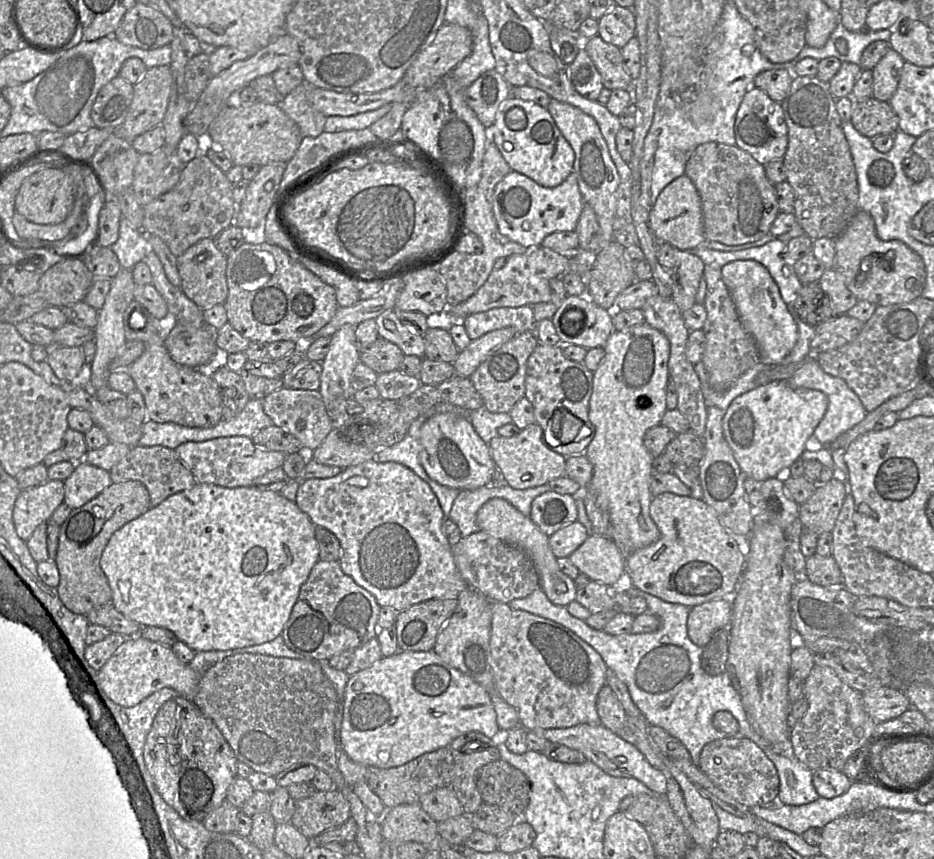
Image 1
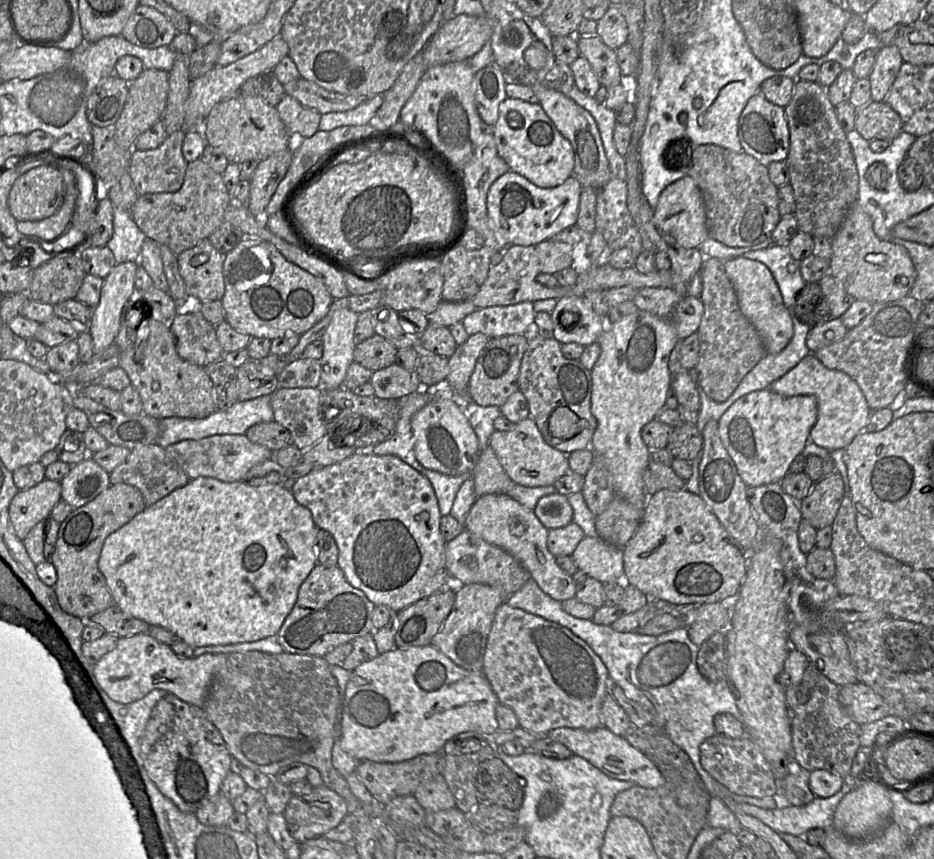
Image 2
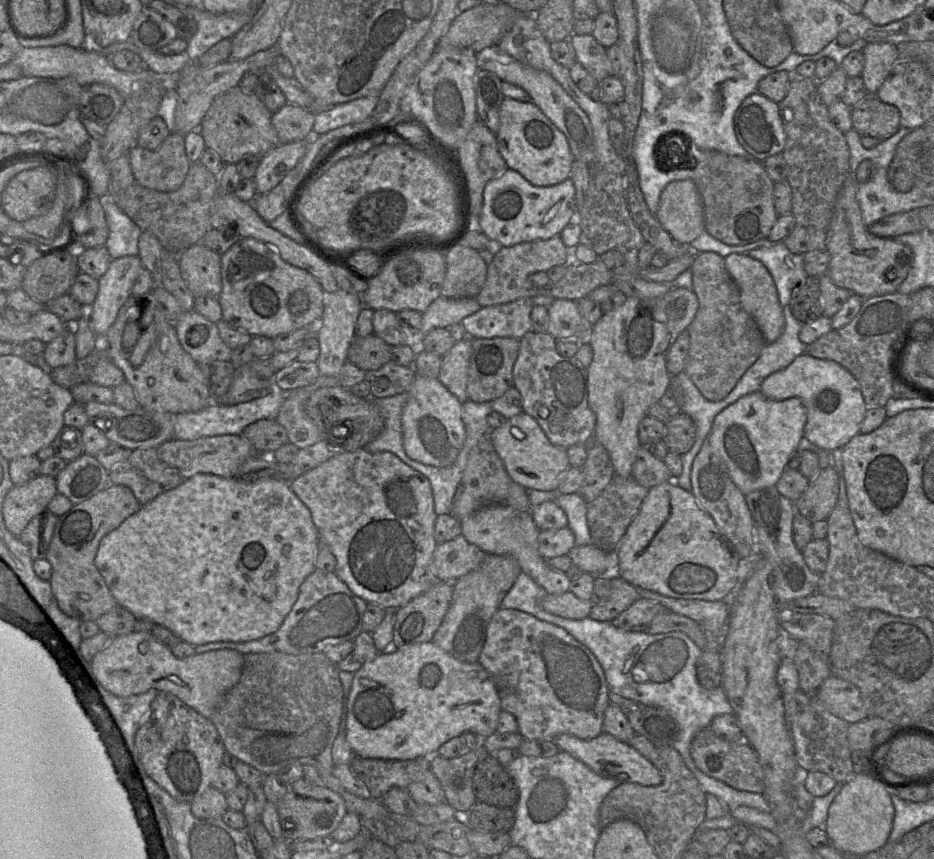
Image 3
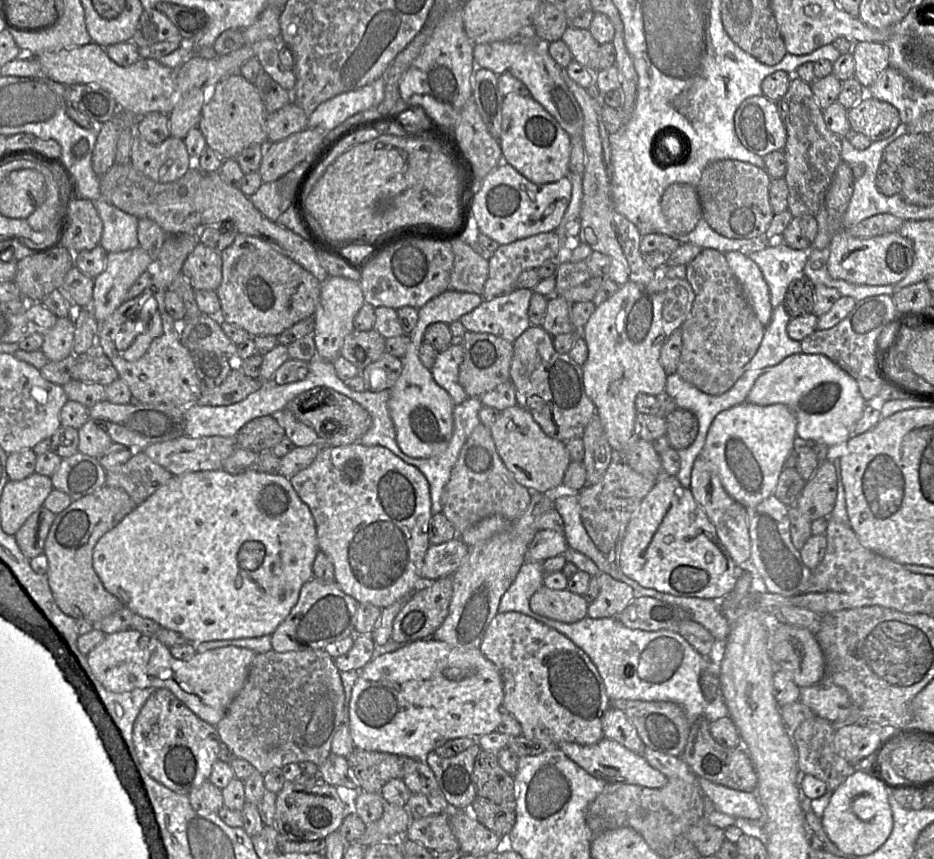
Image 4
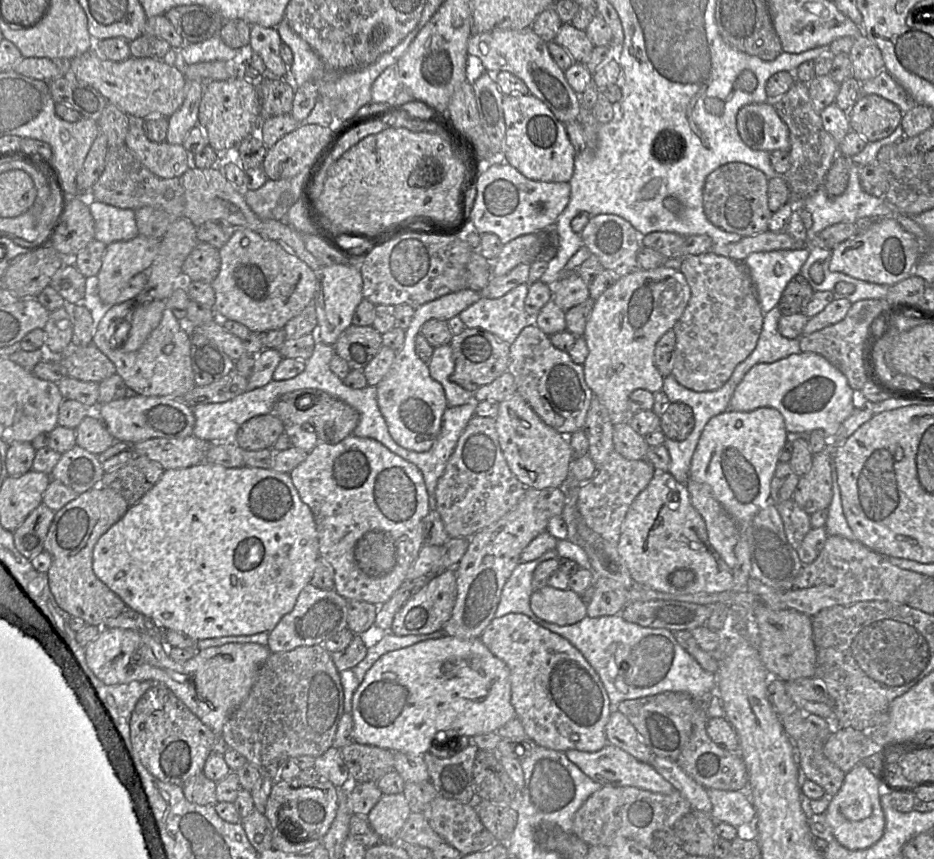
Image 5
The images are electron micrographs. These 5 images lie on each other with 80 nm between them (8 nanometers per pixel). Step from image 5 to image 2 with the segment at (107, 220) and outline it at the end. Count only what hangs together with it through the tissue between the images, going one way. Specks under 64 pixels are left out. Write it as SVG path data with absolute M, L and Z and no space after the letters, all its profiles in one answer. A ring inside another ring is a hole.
M114 206L113 236L106 246L112 251L116 264L138 262L146 238L133 220L130 211Z

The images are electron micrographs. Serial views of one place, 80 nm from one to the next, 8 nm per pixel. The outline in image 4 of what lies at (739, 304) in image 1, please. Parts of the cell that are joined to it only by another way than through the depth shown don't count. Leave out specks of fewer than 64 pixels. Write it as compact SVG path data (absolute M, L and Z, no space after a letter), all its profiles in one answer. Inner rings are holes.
M729 252L725 258L757 318L766 327L771 321L773 308L769 288L759 266L740 252Z

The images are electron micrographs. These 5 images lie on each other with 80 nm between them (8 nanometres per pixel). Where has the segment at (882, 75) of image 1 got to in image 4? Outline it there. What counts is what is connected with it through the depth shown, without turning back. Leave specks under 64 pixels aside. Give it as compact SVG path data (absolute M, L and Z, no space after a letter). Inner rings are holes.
M856 42L852 51L854 77L866 90L889 66L889 48L885 43Z

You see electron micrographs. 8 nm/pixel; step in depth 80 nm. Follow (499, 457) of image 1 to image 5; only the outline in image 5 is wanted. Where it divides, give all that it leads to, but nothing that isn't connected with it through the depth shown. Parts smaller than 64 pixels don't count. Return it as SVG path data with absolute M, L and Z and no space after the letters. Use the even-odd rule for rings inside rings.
M517 392L498 404L495 422L506 463L522 484L534 489L562 488L574 458L566 435L545 424Z

